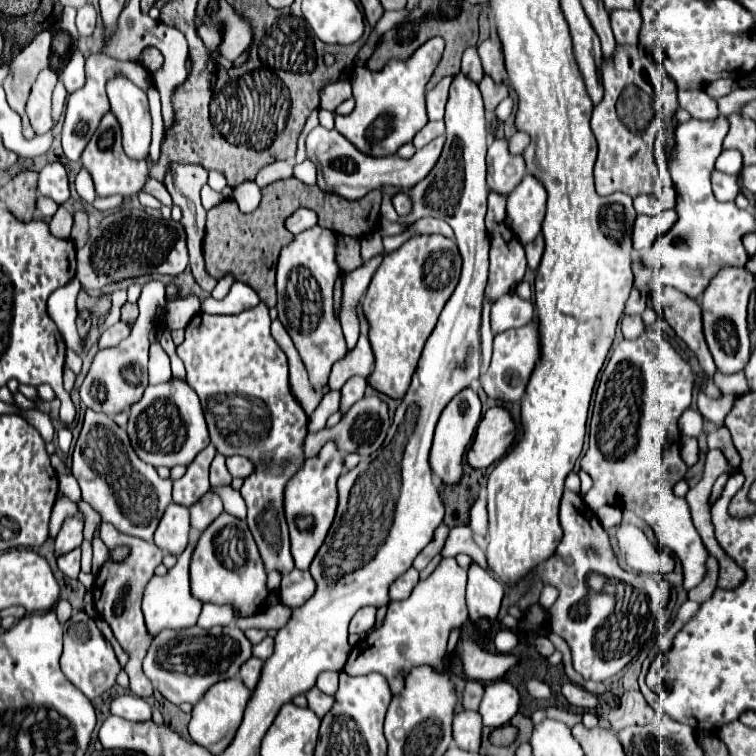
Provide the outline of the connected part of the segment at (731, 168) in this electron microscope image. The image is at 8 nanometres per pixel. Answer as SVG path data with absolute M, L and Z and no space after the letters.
M729 149L729 151L723 151L719 157L717 157L717 163L715 163L715 169L727 173L727 175L739 175L743 167L743 155L741 151L737 149Z

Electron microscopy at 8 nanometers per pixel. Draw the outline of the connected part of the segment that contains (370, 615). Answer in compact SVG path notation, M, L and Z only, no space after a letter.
M363 607L355 613L355 617L351 619L351 625L349 625L349 635L355 635L355 633L367 633L373 623L376 621L377 608L375 607Z

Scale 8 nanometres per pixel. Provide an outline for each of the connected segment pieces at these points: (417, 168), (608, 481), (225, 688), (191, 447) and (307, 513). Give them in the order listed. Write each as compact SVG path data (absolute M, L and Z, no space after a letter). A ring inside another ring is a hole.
M315 127L309 137L307 137L307 155L311 161L319 163L319 177L317 185L323 191L337 193L347 199L361 199L365 193L371 189L379 189L381 185L395 185L395 187L415 187L421 179L425 179L431 169L435 167L437 159L441 157L445 145L445 135L433 139L429 145L419 149L411 159L401 159L399 155L387 155L387 157L371 157L361 153L349 139L345 139L337 129L325 129L325 127Z
M645 331L639 339L621 341L615 347L607 367L603 369L591 417L591 435L589 435L591 441L587 453L581 459L581 469L589 473L589 477L593 479L593 487L585 495L585 503L589 505L589 509L597 511L603 505L613 505L633 511L637 517L647 521L655 531L657 545L669 547L681 559L685 589L693 589L705 579L707 557L709 557L709 551L705 549L701 535L697 533L691 521L687 499L677 497L673 493L673 485L679 479L683 479L687 473L687 465L681 461L681 457L673 455L673 445L681 441L681 431L677 421L681 413L691 405L693 387L706 392L706 395L713 399L721 396L714 382L707 381L703 375L691 371L689 363L679 357L679 353L659 331Z
M239 677L237 679L227 679L227 681L221 681L221 683L215 683L205 693L205 697L193 707L191 721L189 721L189 735L191 735L191 739L197 745L207 747L213 755L221 755L225 751L225 747L231 745L231 741L235 739L237 729L241 727L243 713L245 713L245 707L249 703L251 695L253 695L253 691L249 691L245 687L245 683L241 683Z
M175 379L145 389L143 399L131 407L127 433L135 453L153 467L187 467L195 455L209 445L209 433L197 393L187 383Z
M329 441L321 447L321 451L307 459L305 467L287 483L285 487L285 517L291 533L291 551L297 569L309 569L309 563L317 555L323 545L335 513L337 513L337 479L343 473L343 453L339 451L335 441Z

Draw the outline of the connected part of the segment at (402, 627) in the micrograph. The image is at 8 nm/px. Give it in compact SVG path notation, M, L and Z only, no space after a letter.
M443 559L427 579L417 583L409 599L389 603L381 629L369 633L353 647L343 671L349 675L367 675L377 671L389 679L393 693L403 689L403 675L415 665L431 665L445 671L443 657L447 655L449 631L453 627L461 627L467 619L465 585L467 571L459 567L455 559Z

